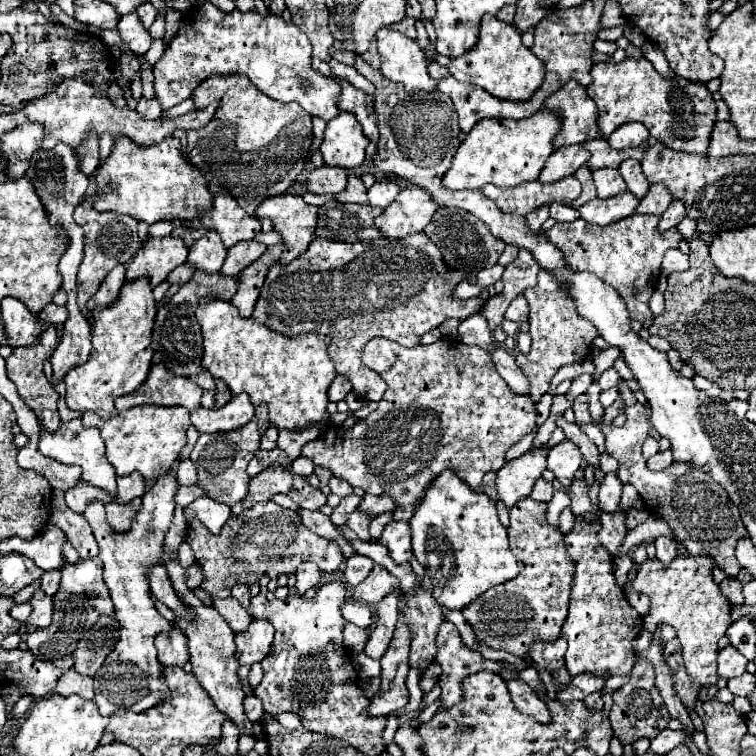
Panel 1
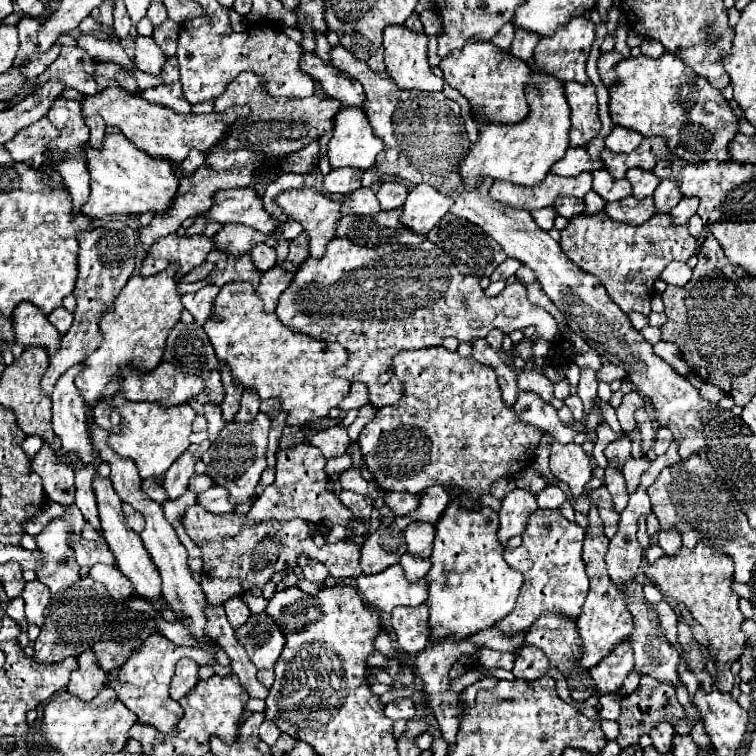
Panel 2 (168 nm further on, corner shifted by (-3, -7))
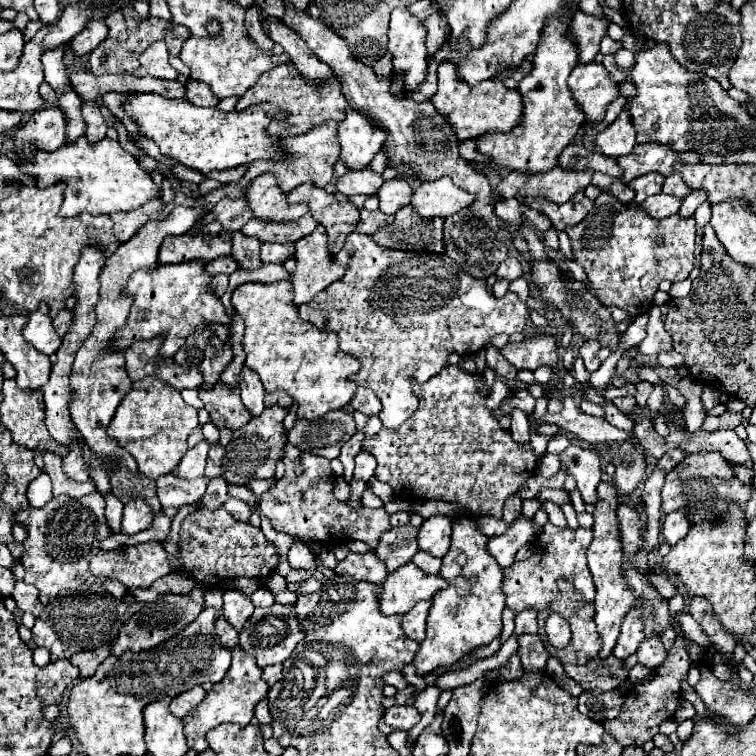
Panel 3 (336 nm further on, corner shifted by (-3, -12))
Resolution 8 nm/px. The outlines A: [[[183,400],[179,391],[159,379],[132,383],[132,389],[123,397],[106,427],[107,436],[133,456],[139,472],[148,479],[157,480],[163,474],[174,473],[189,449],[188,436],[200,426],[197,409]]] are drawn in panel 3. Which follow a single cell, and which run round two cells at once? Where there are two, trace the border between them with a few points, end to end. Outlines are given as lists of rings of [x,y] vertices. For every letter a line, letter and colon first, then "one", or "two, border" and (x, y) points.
A: one

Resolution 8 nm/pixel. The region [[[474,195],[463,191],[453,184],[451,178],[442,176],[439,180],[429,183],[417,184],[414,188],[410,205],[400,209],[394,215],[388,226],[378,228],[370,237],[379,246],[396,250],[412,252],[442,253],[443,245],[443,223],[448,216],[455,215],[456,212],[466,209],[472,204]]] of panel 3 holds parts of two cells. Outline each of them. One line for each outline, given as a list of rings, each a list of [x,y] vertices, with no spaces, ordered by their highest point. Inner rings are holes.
[[[451,178],[417,184],[410,201],[415,215],[424,219],[447,219],[472,204],[474,195],[453,184]]]
[[[412,207],[400,209],[388,226],[378,228],[370,237],[379,246],[412,252],[442,253],[444,219],[424,219]]]

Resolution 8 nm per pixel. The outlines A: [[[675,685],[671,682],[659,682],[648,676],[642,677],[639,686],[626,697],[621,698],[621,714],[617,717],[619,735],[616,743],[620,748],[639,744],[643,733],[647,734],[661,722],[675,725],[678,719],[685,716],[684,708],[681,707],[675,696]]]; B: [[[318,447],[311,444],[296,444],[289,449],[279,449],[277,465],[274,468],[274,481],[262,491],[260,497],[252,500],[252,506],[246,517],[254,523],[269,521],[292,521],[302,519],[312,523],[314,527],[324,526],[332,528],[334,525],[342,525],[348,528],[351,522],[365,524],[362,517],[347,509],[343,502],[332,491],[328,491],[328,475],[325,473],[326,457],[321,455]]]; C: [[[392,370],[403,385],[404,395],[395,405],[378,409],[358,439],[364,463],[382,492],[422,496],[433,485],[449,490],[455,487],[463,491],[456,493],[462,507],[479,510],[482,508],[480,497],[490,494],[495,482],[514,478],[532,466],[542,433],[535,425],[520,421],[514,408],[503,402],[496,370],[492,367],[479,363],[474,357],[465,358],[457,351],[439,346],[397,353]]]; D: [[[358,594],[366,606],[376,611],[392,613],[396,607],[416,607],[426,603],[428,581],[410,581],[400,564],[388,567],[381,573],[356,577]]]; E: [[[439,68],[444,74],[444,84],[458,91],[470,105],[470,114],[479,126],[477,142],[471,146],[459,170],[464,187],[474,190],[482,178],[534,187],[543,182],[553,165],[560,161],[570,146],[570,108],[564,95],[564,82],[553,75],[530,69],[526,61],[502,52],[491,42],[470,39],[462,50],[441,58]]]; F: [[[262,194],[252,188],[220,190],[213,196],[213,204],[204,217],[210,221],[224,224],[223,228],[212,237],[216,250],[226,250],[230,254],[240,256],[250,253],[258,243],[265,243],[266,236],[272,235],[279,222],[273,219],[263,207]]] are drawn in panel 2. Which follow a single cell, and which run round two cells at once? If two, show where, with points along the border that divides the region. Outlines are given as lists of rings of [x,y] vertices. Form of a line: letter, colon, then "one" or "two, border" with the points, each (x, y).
A: one
B: one
C: one
D: one
E: two, border (532, 70), (525, 83), (525, 96), (529, 107), (526, 116), (512, 124), (480, 124)
F: two, border (224, 224), (240, 222), (258, 230), (265, 236)

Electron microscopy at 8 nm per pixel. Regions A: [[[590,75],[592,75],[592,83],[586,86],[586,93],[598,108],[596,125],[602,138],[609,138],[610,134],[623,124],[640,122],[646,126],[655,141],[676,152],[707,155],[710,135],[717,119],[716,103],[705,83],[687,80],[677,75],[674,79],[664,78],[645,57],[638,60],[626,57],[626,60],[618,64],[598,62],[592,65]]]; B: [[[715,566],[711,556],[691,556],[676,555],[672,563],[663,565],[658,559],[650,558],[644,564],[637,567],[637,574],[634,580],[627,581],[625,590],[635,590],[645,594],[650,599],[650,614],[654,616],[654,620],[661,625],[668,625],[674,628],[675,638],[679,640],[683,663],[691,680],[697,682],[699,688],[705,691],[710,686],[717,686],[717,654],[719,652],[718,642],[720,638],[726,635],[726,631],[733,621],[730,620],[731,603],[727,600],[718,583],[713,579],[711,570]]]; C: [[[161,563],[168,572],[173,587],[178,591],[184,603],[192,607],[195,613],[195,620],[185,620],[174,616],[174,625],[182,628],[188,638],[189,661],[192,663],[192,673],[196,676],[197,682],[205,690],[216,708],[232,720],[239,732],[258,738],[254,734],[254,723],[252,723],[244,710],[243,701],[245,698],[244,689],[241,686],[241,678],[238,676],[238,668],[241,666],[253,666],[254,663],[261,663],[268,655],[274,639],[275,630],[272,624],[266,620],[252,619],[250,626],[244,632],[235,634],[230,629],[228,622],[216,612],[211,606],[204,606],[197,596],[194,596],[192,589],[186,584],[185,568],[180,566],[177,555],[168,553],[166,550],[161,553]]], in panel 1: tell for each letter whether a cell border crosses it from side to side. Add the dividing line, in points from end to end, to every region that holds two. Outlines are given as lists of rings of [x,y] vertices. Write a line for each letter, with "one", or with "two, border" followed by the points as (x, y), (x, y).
A: one
B: one
C: two, border (235, 634), (233, 637), (235, 645), (234, 654), (235, 659), (240, 664)

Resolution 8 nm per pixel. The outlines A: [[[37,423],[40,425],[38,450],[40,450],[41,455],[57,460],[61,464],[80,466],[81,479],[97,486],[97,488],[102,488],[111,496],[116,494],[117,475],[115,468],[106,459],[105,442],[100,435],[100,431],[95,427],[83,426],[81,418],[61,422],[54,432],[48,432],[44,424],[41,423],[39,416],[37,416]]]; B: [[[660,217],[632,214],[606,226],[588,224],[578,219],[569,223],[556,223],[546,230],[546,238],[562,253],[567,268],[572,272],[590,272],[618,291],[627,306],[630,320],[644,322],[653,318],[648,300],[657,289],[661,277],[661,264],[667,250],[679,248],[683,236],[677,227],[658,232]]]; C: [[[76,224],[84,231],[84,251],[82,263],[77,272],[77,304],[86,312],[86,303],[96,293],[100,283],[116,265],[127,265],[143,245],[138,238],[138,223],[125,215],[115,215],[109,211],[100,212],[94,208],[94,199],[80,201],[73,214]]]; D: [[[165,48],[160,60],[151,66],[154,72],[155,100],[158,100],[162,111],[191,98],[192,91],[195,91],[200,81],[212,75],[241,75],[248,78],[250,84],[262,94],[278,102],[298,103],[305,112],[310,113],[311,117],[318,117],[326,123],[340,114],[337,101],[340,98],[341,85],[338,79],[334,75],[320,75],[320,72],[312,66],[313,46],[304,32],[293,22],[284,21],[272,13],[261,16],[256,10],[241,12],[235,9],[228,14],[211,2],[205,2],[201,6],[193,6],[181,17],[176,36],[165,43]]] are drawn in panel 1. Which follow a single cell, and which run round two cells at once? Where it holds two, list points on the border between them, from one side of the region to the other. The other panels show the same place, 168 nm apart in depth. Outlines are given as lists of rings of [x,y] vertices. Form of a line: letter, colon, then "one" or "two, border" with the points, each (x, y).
A: one
B: one
C: one
D: one

